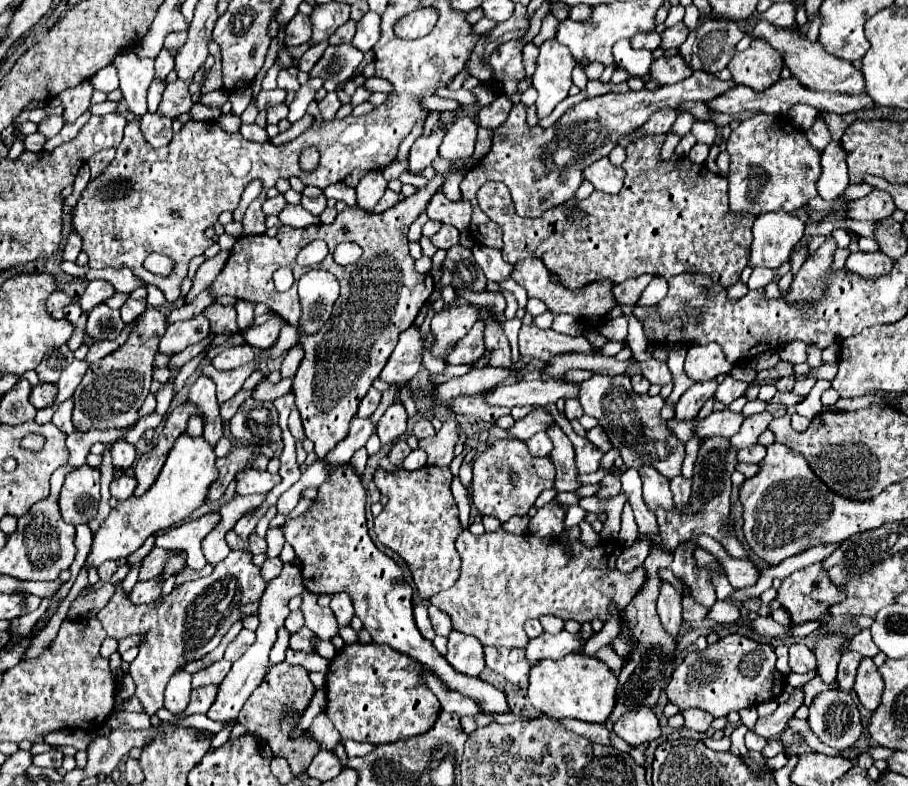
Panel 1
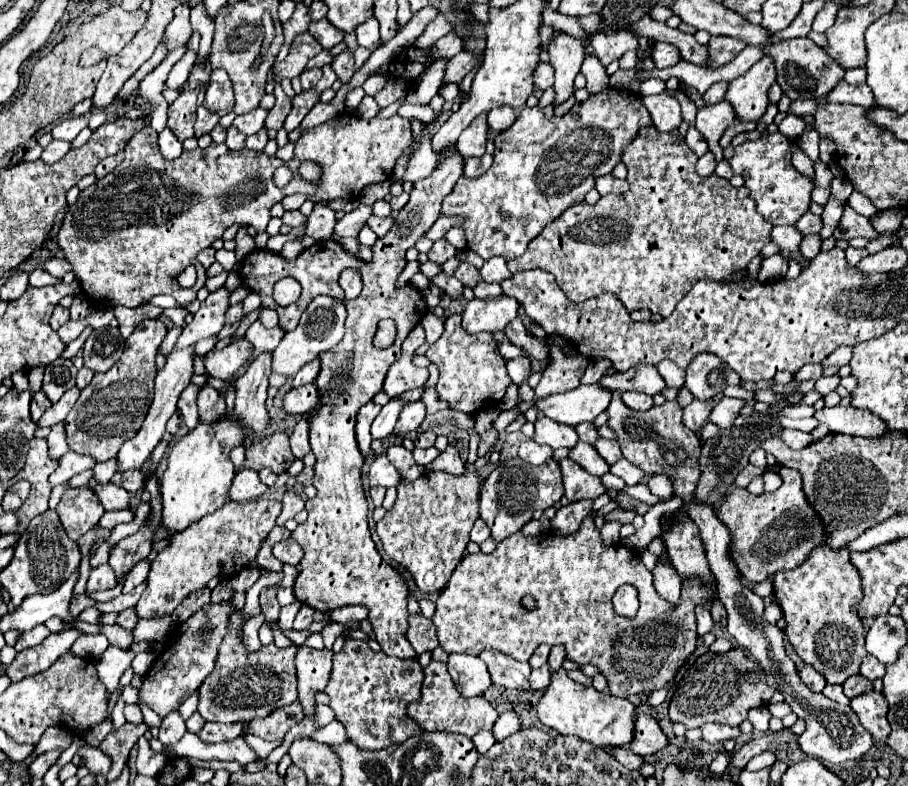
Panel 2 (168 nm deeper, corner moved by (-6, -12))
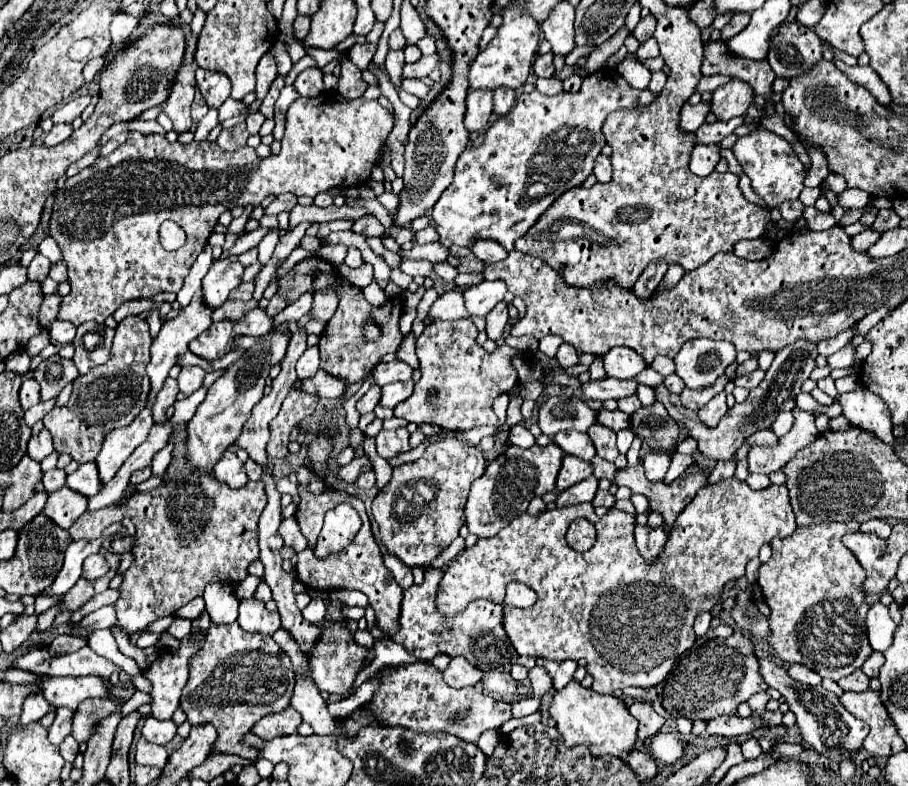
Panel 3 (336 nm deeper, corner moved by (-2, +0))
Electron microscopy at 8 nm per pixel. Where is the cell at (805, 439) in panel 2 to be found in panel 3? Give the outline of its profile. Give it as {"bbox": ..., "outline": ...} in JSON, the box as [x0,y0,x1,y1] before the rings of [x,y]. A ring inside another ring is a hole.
{"bbox":[771,412,795,436],"outline":[[[783,412],[777,416],[777,422],[775,422],[775,426],[771,426],[771,430],[777,432],[777,436],[785,436],[793,428],[793,422],[795,422],[793,412]]]}

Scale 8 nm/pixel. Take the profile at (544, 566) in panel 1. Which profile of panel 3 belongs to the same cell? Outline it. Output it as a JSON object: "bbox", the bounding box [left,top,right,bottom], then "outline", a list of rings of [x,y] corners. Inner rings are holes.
{"bbox":[435,478,797,694],"outline":[[[729,478],[717,484],[707,484],[697,492],[669,532],[667,548],[663,550],[659,564],[647,564],[639,556],[634,528],[634,515],[611,508],[605,518],[599,518],[591,504],[553,508],[539,516],[525,512],[507,524],[499,536],[479,538],[475,546],[465,548],[463,554],[447,566],[437,588],[435,606],[443,616],[457,616],[471,600],[483,598],[503,604],[507,584],[513,580],[523,582],[537,592],[539,598],[535,606],[529,610],[503,606],[503,628],[517,654],[549,660],[585,658],[587,672],[595,678],[593,690],[599,694],[619,694],[625,686],[653,688],[665,680],[675,662],[695,644],[695,616],[705,610],[711,612],[723,586],[729,580],[745,576],[745,566],[751,558],[759,556],[759,548],[771,544],[773,538],[791,536],[797,530],[797,522],[785,486],[771,484],[763,490],[753,490],[745,481]],[[579,516],[591,520],[597,528],[597,542],[583,554],[571,550],[565,540],[569,524]]]}

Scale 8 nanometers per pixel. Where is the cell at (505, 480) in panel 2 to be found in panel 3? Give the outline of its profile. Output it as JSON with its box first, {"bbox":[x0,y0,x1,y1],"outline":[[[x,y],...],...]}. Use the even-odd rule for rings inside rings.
{"bbox":[465,444,563,538],"outline":[[[549,444],[545,448],[531,446],[529,450],[523,450],[519,446],[509,446],[507,452],[497,456],[487,466],[485,474],[479,480],[475,480],[475,484],[471,486],[469,500],[465,506],[469,532],[479,538],[495,536],[515,516],[523,514],[535,496],[551,492],[555,488],[557,472],[561,468],[561,458],[563,450],[559,450],[557,444]]]}

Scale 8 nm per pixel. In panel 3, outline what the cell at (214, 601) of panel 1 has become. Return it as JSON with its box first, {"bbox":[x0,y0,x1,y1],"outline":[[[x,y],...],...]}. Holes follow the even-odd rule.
{"bbox":[145,632,205,720],"outline":[[[189,632],[179,648],[169,650],[171,656],[157,656],[157,660],[145,670],[145,678],[151,682],[151,714],[159,720],[171,718],[179,706],[181,692],[189,680],[191,656],[199,652],[205,642],[203,632]]]}

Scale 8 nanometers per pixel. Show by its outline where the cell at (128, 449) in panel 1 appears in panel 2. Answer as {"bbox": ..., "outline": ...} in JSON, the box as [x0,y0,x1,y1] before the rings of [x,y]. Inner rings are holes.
{"bbox":[111,470,145,492],"outline":[[[129,470],[129,472],[117,472],[111,478],[113,484],[125,488],[127,492],[139,492],[145,488],[145,476],[141,470]]]}

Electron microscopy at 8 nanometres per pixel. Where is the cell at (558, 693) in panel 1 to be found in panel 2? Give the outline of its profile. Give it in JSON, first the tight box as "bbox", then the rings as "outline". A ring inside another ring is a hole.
{"bbox":[537,668,635,748],"outline":[[[561,668],[545,690],[541,702],[537,704],[539,720],[557,730],[563,736],[577,736],[585,742],[595,744],[597,748],[619,748],[633,740],[635,734],[635,706],[625,698],[615,698],[605,692],[597,692],[593,686],[581,686],[573,682],[567,672]]]}

